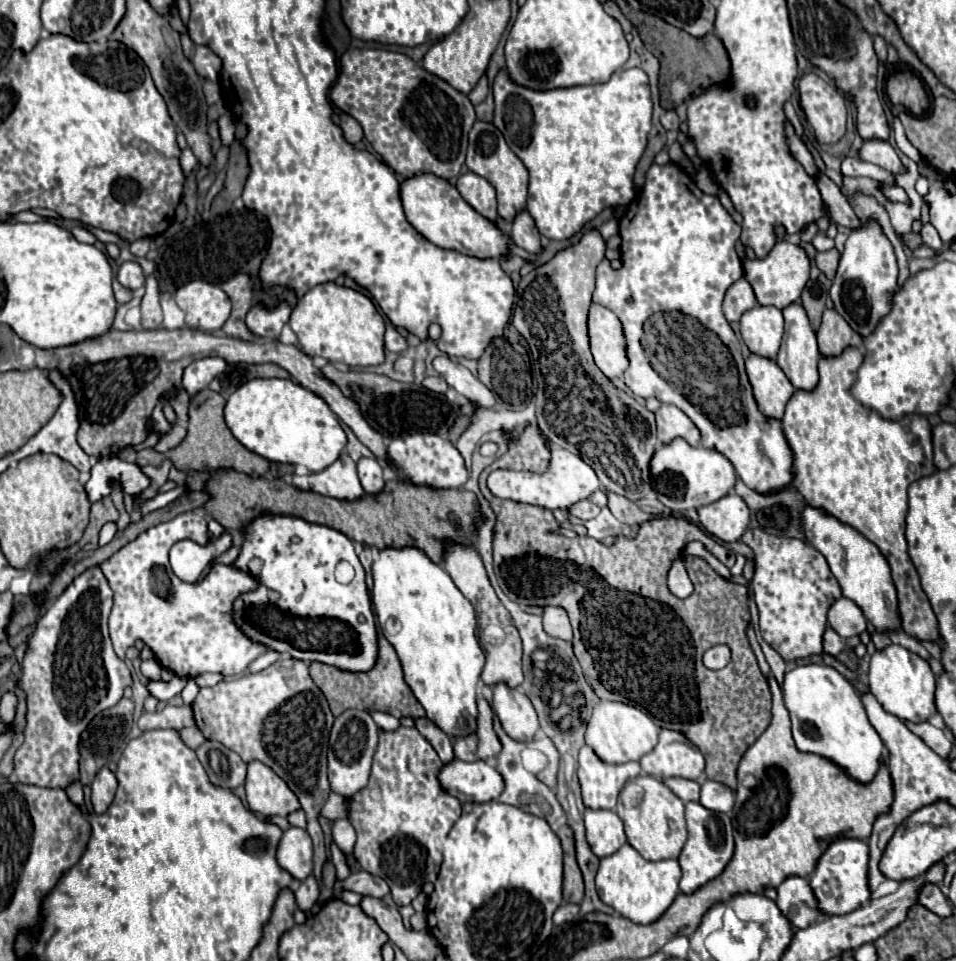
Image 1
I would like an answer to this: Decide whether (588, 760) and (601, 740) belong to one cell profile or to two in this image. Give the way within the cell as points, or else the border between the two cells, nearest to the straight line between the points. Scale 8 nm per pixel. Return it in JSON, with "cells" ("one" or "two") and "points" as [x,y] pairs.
{"cells":"two","points":[[585,745],[590,746],[601,760],[609,764],[639,761]]}

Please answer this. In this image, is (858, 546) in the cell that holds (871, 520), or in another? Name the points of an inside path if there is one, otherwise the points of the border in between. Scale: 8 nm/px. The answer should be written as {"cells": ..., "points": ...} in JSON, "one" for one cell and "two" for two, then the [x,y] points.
{"cells":"two","points":[[840,522],[851,526],[851,528],[857,530],[867,540],[870,540],[877,546],[879,552],[884,557]]}

